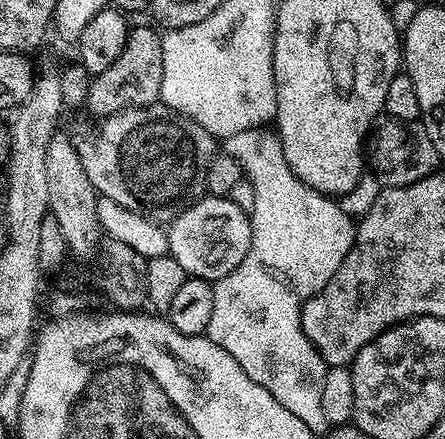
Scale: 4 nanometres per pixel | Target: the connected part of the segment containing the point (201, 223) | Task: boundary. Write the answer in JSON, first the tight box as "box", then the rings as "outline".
{"box":[168,196,252,283],"outline":[[[202,196],[176,220],[169,222],[168,232],[169,256],[174,257],[189,276],[211,283],[231,273],[242,262],[244,255],[248,255],[248,247],[252,243],[247,210],[242,210],[230,197]]]}

